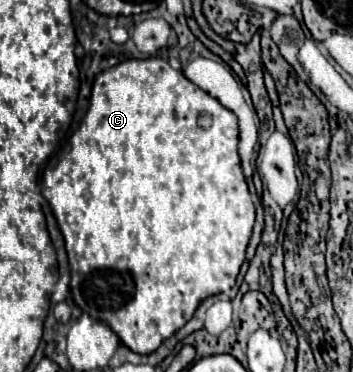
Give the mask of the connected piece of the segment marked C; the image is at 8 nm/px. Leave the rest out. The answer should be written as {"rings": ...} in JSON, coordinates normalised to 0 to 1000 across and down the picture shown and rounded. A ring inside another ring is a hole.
{"rings":[[[465,156],[414,161],[351,161],[323,183],[278,199],[261,231],[255,290],[227,333],[227,344],[198,371],[198,403],[170,414],[153,454],[125,454],[119,468],[119,522],[142,543],[164,608],[187,645],[193,704],[198,704],[198,780],[215,823],[249,839],[283,866],[300,866],[346,914],[351,930],[391,952],[431,952],[470,909],[510,887],[555,839],[561,817],[623,785],[646,785],[674,742],[691,704],[691,677],[720,608],[720,548],[708,538],[703,495],[691,484],[674,419],[674,323],[663,301],[635,290],[612,263],[589,258],[572,237],[544,226],[510,188],[493,188]],[[567,306],[601,306],[601,339],[572,344],[561,333]]]}

